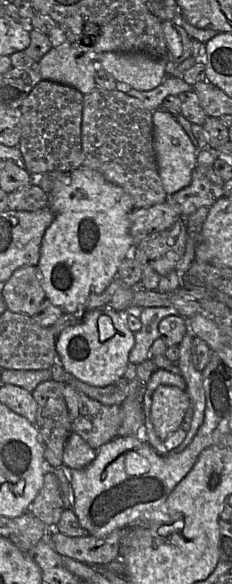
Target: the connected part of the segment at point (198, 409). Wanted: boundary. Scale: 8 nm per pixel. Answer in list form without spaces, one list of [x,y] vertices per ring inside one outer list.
[[[191,331],[185,334],[183,340],[177,347],[176,363],[186,382],[186,393],[189,395],[190,407],[194,412],[185,440],[180,446],[175,448],[172,453],[181,452],[189,445],[204,420],[206,400],[203,388],[203,375],[197,370],[191,360],[191,343],[193,337],[196,336],[194,336]]]

